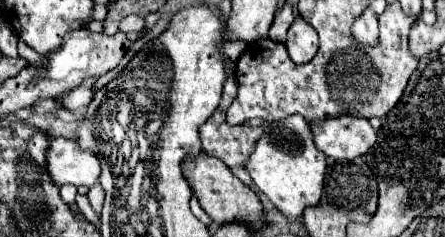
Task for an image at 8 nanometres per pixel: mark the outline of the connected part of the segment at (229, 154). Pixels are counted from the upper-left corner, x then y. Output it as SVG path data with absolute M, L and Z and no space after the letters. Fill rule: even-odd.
M234 77L224 81L222 89L222 101L214 115L200 127L200 139L202 147L210 157L224 159L226 165L242 167L244 159L252 153L252 147L256 139L264 133L262 127L240 127L240 125L228 125L226 123L226 112L235 99L238 92L238 84Z

